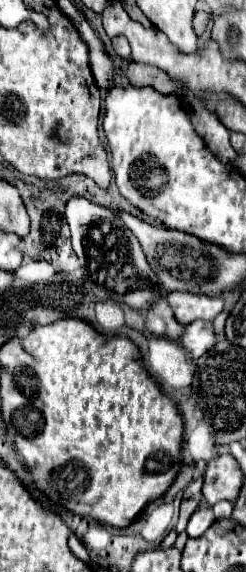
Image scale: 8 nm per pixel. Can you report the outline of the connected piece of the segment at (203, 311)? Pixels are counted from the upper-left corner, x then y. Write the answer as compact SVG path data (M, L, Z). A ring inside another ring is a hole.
M169 292L167 304L171 306L175 320L185 326L193 320L211 322L223 310L223 296L219 296L219 298L199 298L197 294Z

